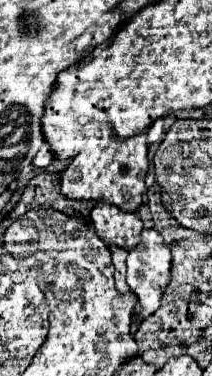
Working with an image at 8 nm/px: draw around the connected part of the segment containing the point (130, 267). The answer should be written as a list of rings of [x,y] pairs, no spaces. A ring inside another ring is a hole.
[[[143,229],[141,231],[141,243],[129,251],[127,257],[127,283],[131,291],[139,297],[139,321],[149,317],[159,305],[161,305],[161,295],[165,285],[169,283],[169,269],[171,269],[171,251],[163,243],[163,237],[155,229]]]

